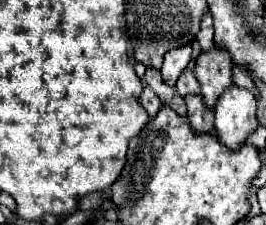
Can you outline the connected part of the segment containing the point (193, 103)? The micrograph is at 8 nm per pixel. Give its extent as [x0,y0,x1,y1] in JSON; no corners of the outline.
[185,95,213,135]

